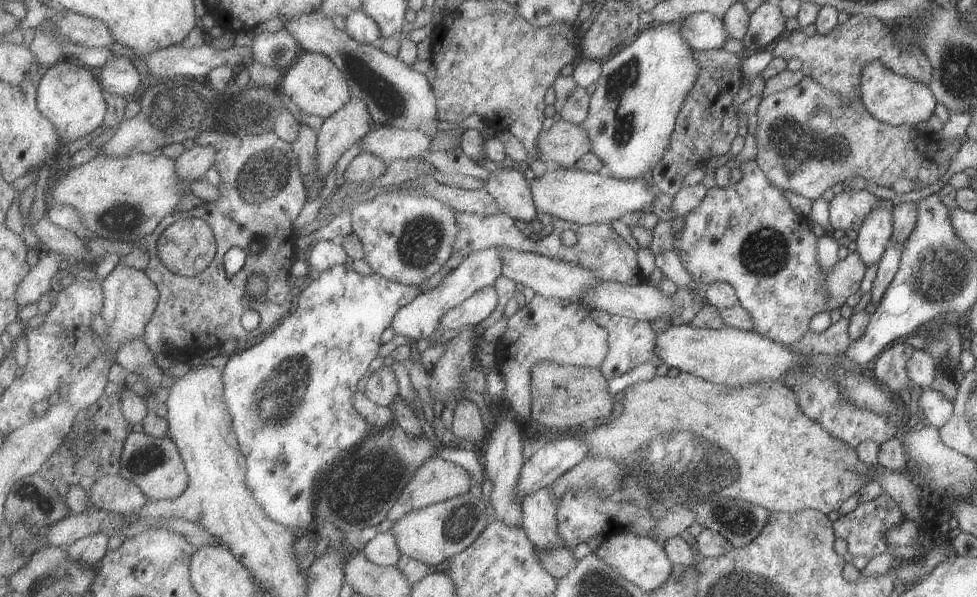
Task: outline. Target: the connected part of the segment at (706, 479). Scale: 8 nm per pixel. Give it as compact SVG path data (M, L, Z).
M681 372L676 377L656 375L649 381L640 380L626 386L622 394L622 400L616 404L621 407L622 412L616 419L612 416L601 421L590 419L587 424L582 425L585 430L566 436L556 437L551 430L547 430L543 437L533 438L536 446L558 439L578 438L588 444L588 457L622 462L624 478L621 491L615 497L620 495L624 502L635 502L631 498L640 496L638 490L642 490L642 494L646 494L646 500L651 503L662 502L667 509L676 505L691 507L698 502L729 498L763 506L770 512L792 514L810 508L827 515L833 509L839 509L845 500L854 496L869 482L876 480L880 482L883 494L888 494L898 502L906 519L920 524L922 518L923 527L926 527L928 519L922 515L920 508L919 482L879 464L864 464L858 458L855 448L834 438L830 432L824 430L820 422L810 420L802 412L796 394L780 380L768 380L766 384L748 382L732 388Z

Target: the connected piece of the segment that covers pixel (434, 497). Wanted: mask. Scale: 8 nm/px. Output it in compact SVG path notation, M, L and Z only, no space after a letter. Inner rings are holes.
M442 457L430 458L414 476L414 480L408 484L404 494L397 500L389 514L389 519L392 522L402 520L404 516L408 516L414 510L422 510L432 504L444 502L457 496L466 496L470 494L472 486L471 473L466 468L455 464L452 461L444 460Z

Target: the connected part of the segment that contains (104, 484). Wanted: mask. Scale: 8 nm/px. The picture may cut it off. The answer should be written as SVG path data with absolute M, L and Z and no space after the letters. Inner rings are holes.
M121 474L102 476L91 490L91 500L95 506L128 516L142 511L151 500L141 486Z

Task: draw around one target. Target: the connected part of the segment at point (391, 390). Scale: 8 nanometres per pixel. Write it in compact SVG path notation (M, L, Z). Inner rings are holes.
M383 365L370 377L365 393L370 400L384 408L392 405L400 396L400 380L398 380L396 370L391 366Z

